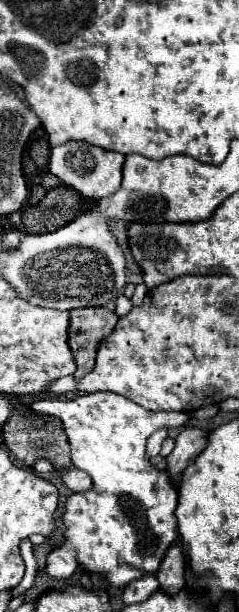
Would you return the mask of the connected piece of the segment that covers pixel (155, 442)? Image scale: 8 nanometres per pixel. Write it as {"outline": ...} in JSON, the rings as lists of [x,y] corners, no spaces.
{"outline":[[[161,429],[161,431],[157,431],[149,437],[149,441],[147,441],[147,457],[149,459],[155,457],[161,451],[161,443],[163,443],[165,437],[167,437],[167,429]]]}

